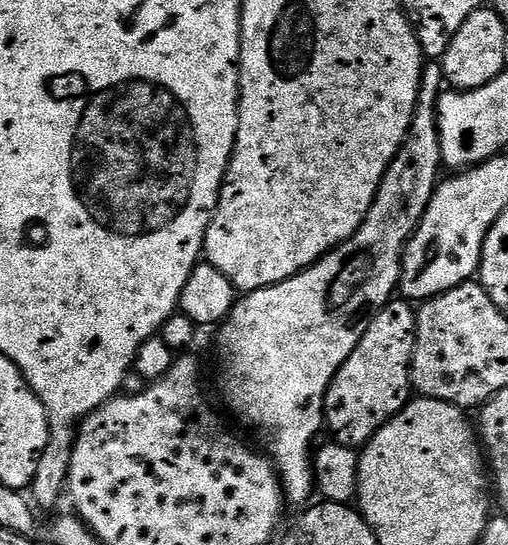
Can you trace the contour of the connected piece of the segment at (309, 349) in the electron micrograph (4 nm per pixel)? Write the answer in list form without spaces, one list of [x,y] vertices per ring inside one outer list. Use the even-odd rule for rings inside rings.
[[[423,64],[422,83],[410,130],[400,151],[392,159],[361,227],[347,241],[295,277],[245,294],[217,330],[218,353],[222,356],[222,393],[231,411],[244,424],[258,429],[259,435],[266,440],[265,448],[282,478],[282,491],[289,504],[291,501],[294,505],[305,506],[311,500],[309,497],[315,496],[312,450],[318,432],[324,429],[326,392],[330,390],[339,367],[346,362],[348,355],[352,355],[364,331],[368,331],[374,316],[395,296],[402,279],[402,254],[406,252],[406,244],[418,230],[434,190],[440,184],[438,172],[443,172],[444,166],[438,130],[438,100],[443,92],[441,64]]]

